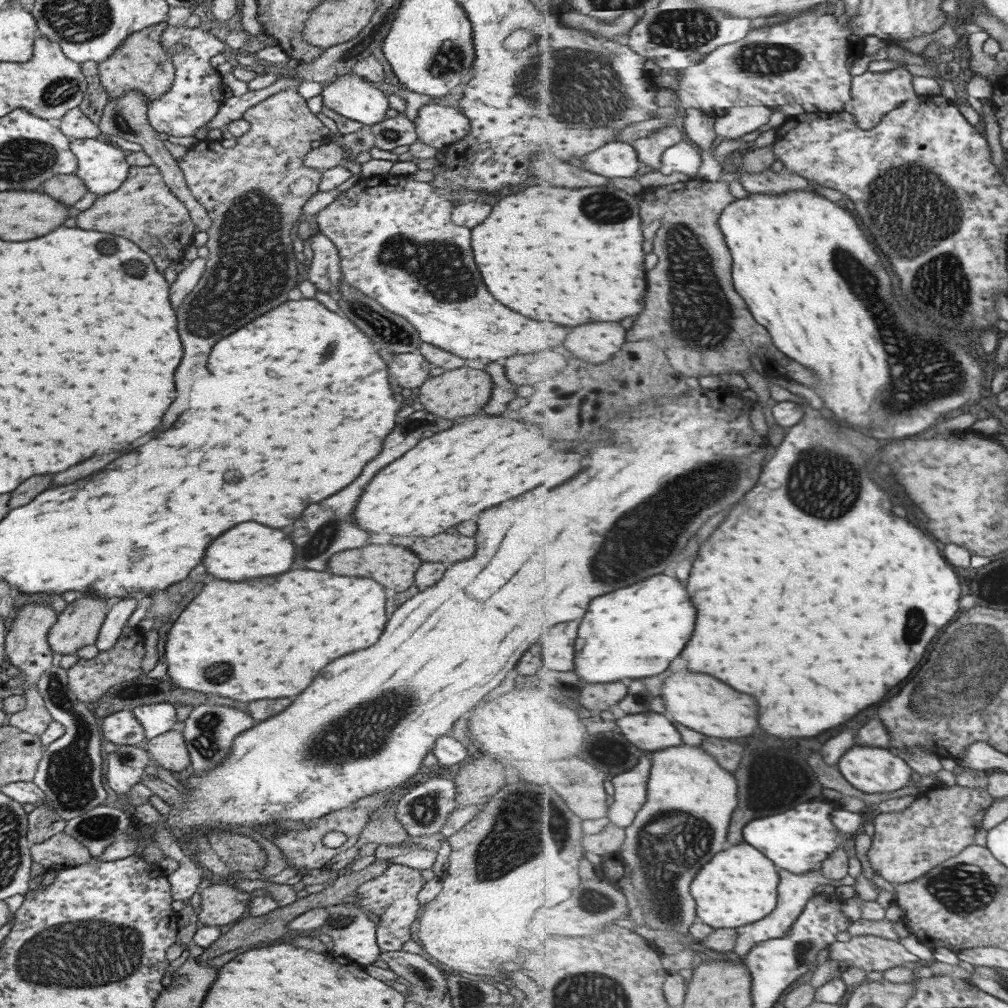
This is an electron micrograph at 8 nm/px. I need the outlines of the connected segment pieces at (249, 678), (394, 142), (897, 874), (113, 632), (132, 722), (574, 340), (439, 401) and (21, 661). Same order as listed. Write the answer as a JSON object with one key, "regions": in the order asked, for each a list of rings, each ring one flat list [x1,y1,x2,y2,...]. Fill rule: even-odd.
{"regions":[[[289,570,279,576,267,576,267,578,253,578,253,580,243,580,243,582,225,582,225,580,211,580,201,588,201,592,187,604,187,608,175,618,171,630,167,632,164,644,163,660,167,664,167,680,173,680,179,688,189,688,197,690,203,694,217,694,221,698,231,698,237,702,251,702,251,700,263,700,263,698,287,698,299,694,311,680,313,676,331,660,367,648,375,644,377,636,383,630,385,624,385,594,383,588,369,580,369,578,347,578,347,576,333,576,329,572,311,572,311,570]],[[404,113,393,118,384,118,368,126,374,136,374,146,379,150,393,150,397,146,410,145,416,141,415,127]],[[940,785,921,792,919,800,914,800,902,811,878,814,873,822,872,845,867,852,871,868,893,886,912,883,927,875,975,842,975,832,981,830,983,818,996,800,986,787]],[[120,598,106,612,96,636,95,647,99,652,105,652,115,645,121,629,129,620,129,615,137,607,138,602,131,598]],[[120,711,99,721,102,738,118,745,135,745,143,740,144,730,131,712]],[[595,322,595,324,585,324,585,326,577,326,569,338,565,340,565,346,569,350,561,350,567,352,568,355,577,356,581,360,589,363,607,362,613,358,613,354,617,354,628,338,628,330,625,326,621,326,621,322]],[[460,366,453,370,446,370,437,376,427,377,419,386,416,401,423,405,423,408,442,419,457,419,459,417,467,418,473,415,489,398,491,392,490,376,487,376,483,370,469,368,467,366]],[[29,602,23,604,17,610,13,610,14,618,9,624,4,639,5,664,17,668,19,675,13,679,3,678,3,684,8,688,30,689,37,688,40,677,47,672,51,666,52,652,47,646,47,633,50,626,56,621,58,613,47,604,41,602]]]}

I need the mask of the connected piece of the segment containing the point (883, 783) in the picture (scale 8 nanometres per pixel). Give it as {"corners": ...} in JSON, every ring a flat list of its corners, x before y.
{"corners":[[855,746,839,762,847,781,865,793,895,792,907,787,913,770,887,748]]}

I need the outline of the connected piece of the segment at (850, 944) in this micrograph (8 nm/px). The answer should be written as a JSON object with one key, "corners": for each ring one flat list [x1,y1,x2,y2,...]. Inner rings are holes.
{"corners":[[879,936,842,937,830,946,828,952,829,958,846,962,847,966,857,966,866,972,885,972,903,966,905,962,919,960,899,941,885,940]]}

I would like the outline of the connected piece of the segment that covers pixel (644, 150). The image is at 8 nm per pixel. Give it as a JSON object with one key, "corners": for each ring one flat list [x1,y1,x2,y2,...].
{"corners":[[670,124,653,131,646,137,638,138,633,144,637,149,640,162,650,166,653,171,658,171,661,168,663,153,671,146,679,144,683,138,685,138,683,132]]}

